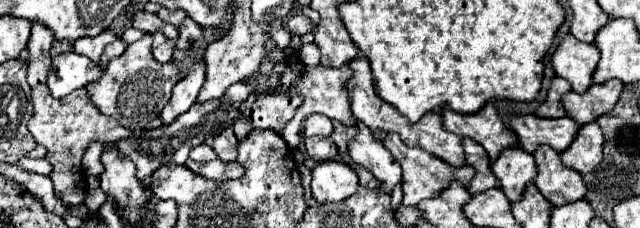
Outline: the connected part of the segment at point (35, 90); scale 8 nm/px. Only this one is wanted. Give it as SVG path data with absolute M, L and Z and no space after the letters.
M34 24L32 26L32 36L28 40L28 84L32 88L32 102L34 102L34 116L28 122L28 130L32 132L32 136L36 138L36 142L44 148L48 148L46 160L52 164L52 172L50 178L54 182L54 190L58 194L58 198L66 204L80 204L84 202L86 196L86 178L80 166L82 154L86 150L86 146L92 140L100 140L100 142L116 142L122 138L130 136L130 130L118 126L118 122L114 122L114 118L102 114L98 108L92 106L88 94L84 88L74 90L72 94L56 100L50 96L48 86L46 86L46 72L50 68L50 48L52 48L54 36L50 34L50 30L46 30L44 26Z

